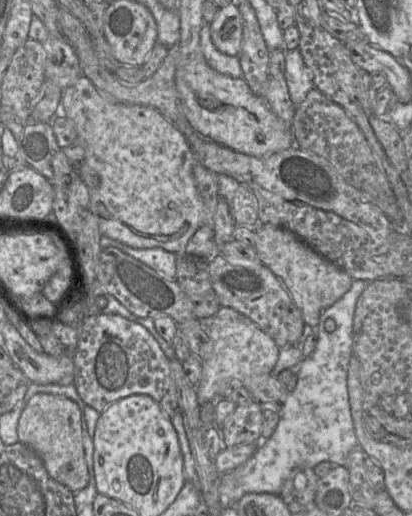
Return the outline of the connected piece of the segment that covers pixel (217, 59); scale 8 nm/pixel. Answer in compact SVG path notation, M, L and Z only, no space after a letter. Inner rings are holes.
M204 22L200 31L200 47L208 65L217 72L233 78L242 78L243 72L238 56L220 52L213 44L209 23Z

